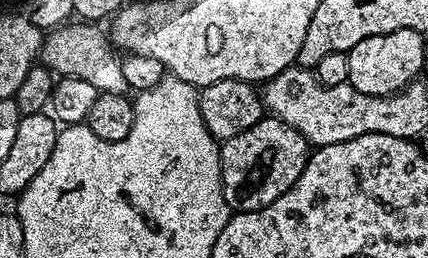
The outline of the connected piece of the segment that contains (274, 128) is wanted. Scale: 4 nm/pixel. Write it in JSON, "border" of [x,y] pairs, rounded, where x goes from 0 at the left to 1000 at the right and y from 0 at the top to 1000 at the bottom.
{"border":[[[643,457],[605,465],[584,504],[514,558],[519,736],[544,826],[600,822],[668,752],[706,674],[724,601],[720,543],[696,504]]]}

